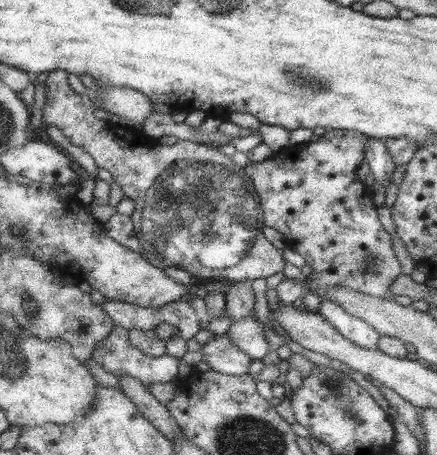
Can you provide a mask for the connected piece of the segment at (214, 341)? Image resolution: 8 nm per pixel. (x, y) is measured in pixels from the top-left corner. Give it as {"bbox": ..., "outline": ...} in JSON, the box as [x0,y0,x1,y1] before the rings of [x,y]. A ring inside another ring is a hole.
{"bbox":[200,334,254,375],"outline":[[[226,334],[215,335],[200,349],[204,354],[203,361],[207,362],[212,370],[227,375],[247,374],[250,363],[254,361],[231,342]]]}

